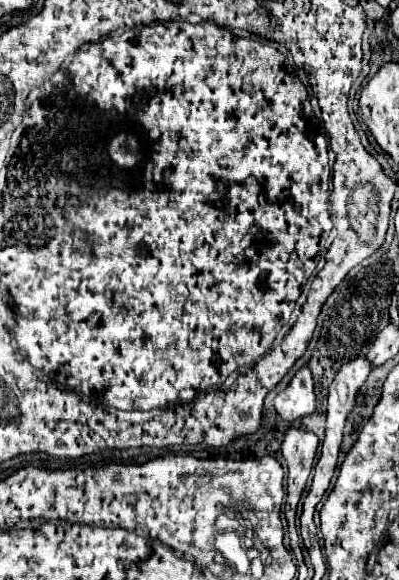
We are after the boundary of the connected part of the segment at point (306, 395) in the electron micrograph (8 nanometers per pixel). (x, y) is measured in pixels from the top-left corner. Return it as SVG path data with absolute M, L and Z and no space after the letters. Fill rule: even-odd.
M301 367L291 379L291 383L277 393L275 409L279 417L287 423L295 423L315 411L313 375L309 367Z

